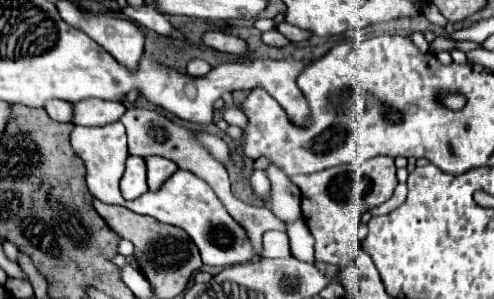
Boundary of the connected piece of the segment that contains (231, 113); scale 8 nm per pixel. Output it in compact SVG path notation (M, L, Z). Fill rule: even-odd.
M227 107L227 109L223 109L223 119L225 119L229 125L237 125L237 127L245 127L245 125L247 125L247 119L245 119L243 111L239 111L237 107Z

